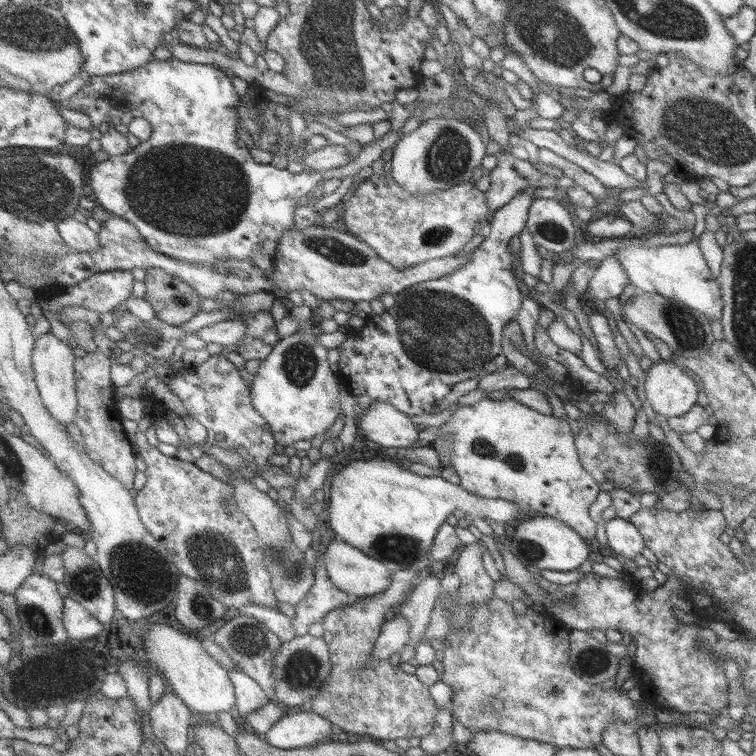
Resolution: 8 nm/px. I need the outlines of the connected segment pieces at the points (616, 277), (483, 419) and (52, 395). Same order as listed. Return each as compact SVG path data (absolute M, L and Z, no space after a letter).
M607 256L598 262L594 276L590 279L587 290L582 293L589 307L597 300L619 298L620 293L630 284L626 271L616 257Z
M488 397L482 399L481 401L467 405L464 407L458 407L451 419L448 422L436 429L436 438L442 438L442 436L448 436L448 438L452 438L452 457L450 457L450 468L454 468L456 473L460 478L460 488L464 488L467 492L474 494L478 497L483 498L500 498L501 500L506 500L508 502L514 502L514 505L518 506L520 510L524 510L526 514L531 514L534 516L543 516L554 518L559 522L566 524L572 528L572 530L578 531L578 534L581 534L585 539L587 538L595 538L596 536L596 526L597 523L594 522L594 519L590 517L589 508L596 501L599 492L602 488L598 482L594 481L594 478L582 467L582 463L580 463L580 458L576 452L576 448L574 446L575 436L570 429L570 426L567 421L564 419L560 419L558 417L554 417L554 415L545 415L540 414L537 410L526 406L513 398L501 398L500 400L492 401Z
M50 331L37 339L37 350L34 353L37 383L46 406L66 427L75 423L81 406L77 383L79 376L77 373L78 359L71 340L61 340Z

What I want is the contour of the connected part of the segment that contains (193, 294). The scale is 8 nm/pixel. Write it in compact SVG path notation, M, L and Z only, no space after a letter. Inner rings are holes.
M154 268L147 271L144 281L148 299L164 322L181 327L202 312L203 296L190 283Z

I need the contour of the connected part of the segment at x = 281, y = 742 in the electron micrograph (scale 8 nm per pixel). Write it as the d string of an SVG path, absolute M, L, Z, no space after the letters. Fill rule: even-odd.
M307 708L289 710L264 735L266 742L274 748L292 750L316 746L334 738L336 730L322 715Z

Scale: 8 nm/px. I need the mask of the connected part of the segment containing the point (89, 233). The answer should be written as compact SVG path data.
M76 216L61 222L58 228L64 242L78 252L94 252L102 247L100 234L94 232L88 224L78 221Z

